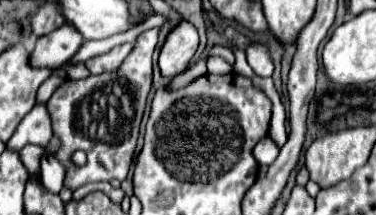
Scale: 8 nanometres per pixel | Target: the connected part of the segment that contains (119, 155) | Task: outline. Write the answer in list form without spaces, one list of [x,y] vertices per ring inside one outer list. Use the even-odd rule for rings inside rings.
[[[160,27],[146,29],[138,35],[132,53],[124,59],[120,69],[112,73],[88,75],[86,79],[72,81],[64,79],[64,83],[54,91],[50,101],[46,103],[54,137],[60,141],[60,149],[56,151],[56,159],[66,169],[64,187],[76,191],[82,185],[96,181],[124,181],[130,165],[134,163],[134,149],[140,133],[140,121],[146,109],[148,91],[152,85],[152,53],[158,45]],[[74,151],[86,151],[86,165],[70,165],[70,157]]]

